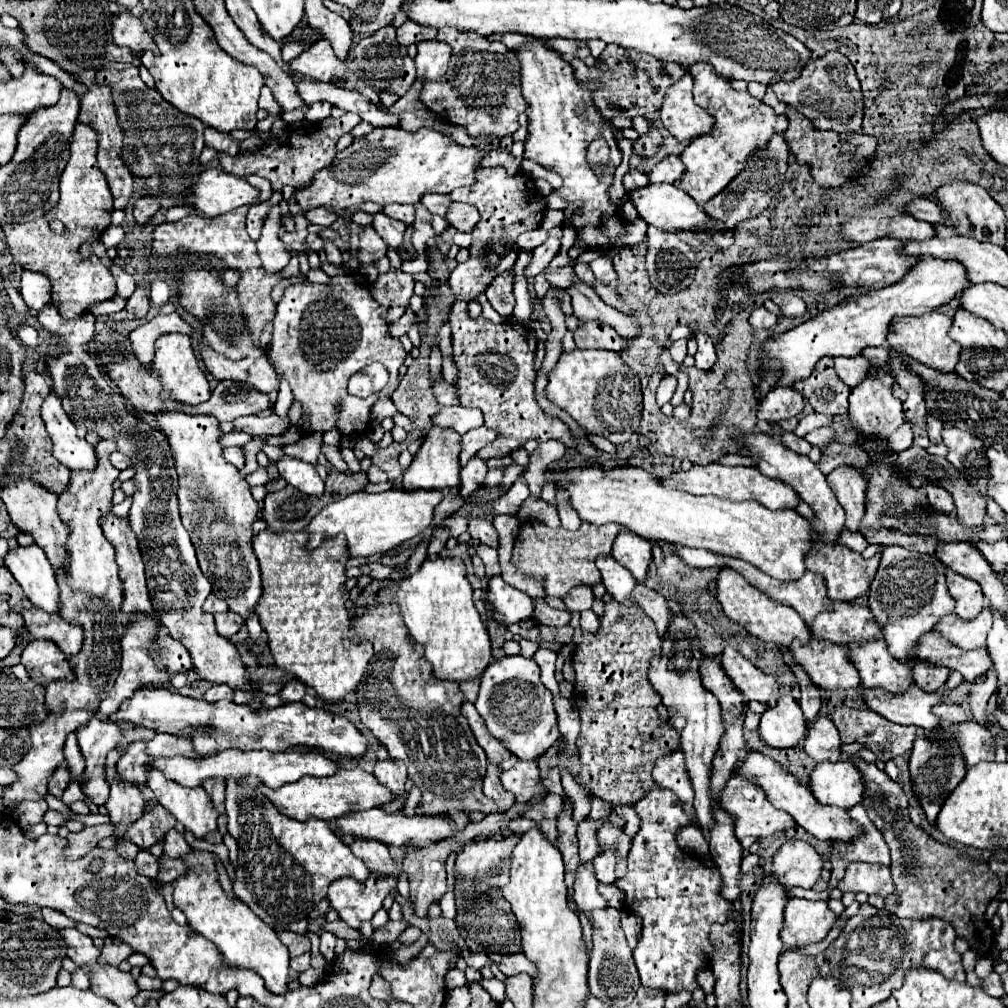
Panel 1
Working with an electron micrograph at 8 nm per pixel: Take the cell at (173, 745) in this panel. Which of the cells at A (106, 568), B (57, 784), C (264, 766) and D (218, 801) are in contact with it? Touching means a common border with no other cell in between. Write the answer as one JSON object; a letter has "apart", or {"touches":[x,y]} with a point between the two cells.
{"A":"apart","B":"apart","C":{"touches":[175,755]},"D":"apart"}

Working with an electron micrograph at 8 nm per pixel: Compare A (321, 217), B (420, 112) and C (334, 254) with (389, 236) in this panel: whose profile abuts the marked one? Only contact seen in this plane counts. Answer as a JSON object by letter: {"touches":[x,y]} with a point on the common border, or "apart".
{"A":"apart","B":"apart","C":"apart"}

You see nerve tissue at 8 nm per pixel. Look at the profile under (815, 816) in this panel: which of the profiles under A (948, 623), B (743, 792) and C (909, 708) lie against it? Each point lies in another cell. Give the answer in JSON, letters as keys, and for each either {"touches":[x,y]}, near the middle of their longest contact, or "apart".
{"A":"apart","B":{"touches":[766,796]},"C":"apart"}

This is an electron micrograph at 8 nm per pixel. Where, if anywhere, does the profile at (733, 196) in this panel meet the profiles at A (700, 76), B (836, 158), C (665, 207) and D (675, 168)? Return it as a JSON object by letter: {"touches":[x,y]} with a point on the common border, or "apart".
{"A":{"touches":[742,168]},"B":{"touches":[786,142]},"C":{"touches":[713,218]},"D":"apart"}

